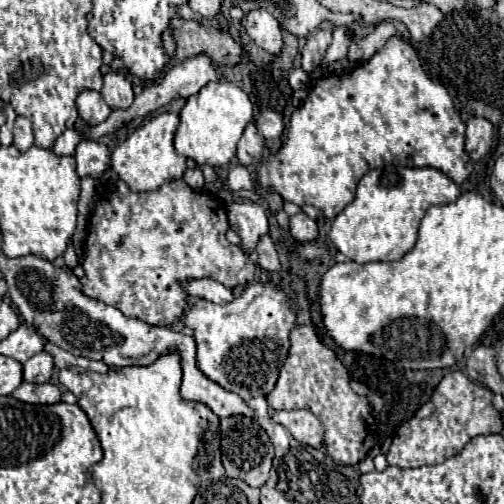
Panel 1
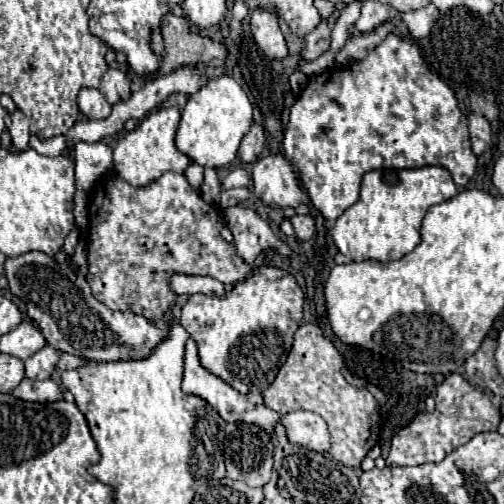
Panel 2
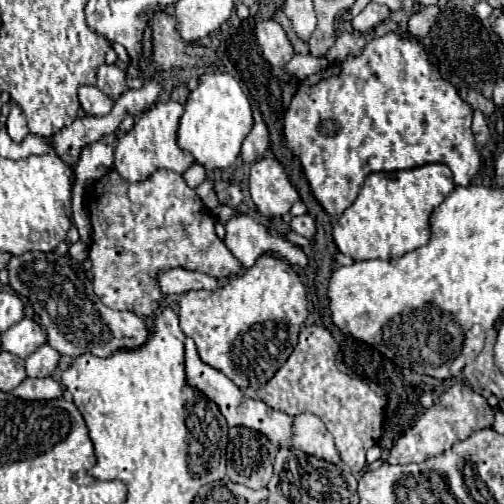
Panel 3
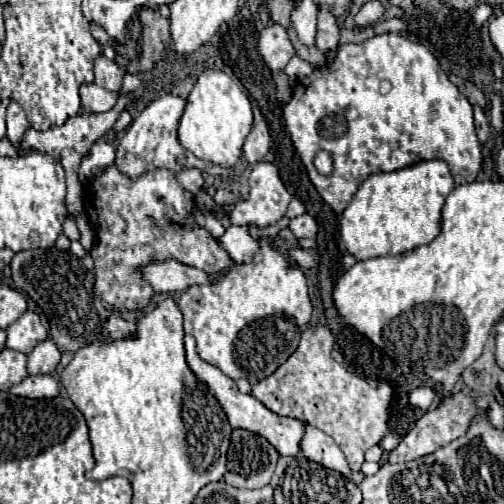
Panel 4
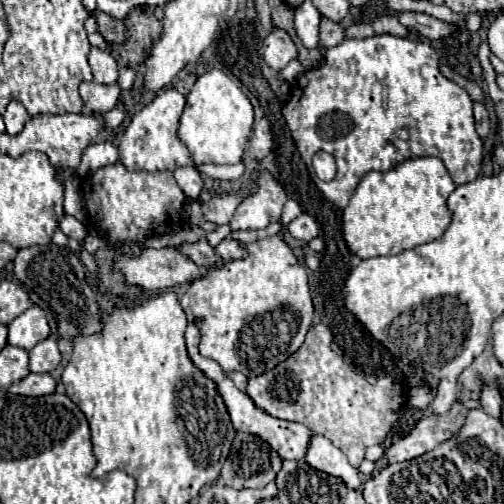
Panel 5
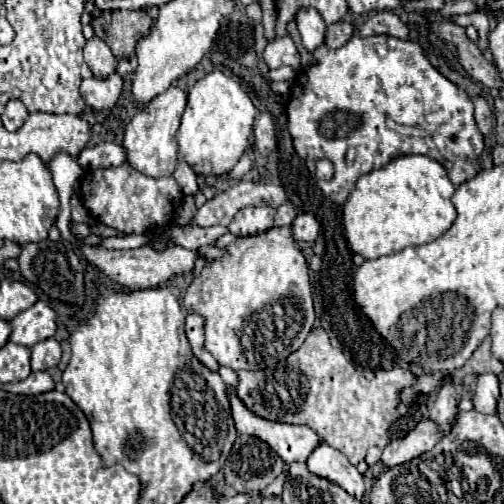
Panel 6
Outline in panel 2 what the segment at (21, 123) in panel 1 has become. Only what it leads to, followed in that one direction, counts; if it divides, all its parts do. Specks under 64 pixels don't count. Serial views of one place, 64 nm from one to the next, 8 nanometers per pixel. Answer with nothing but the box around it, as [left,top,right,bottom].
[10,110,30,150]

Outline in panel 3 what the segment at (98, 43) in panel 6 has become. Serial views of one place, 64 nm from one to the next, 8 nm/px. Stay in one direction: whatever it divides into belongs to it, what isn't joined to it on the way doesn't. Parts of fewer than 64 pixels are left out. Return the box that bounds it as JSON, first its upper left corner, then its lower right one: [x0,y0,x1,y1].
[98,64,126,100]

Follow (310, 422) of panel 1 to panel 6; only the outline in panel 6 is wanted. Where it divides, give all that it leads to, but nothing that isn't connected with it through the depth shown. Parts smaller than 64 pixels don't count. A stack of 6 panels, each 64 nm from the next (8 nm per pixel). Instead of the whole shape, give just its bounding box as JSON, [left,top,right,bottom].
[306,442,366,500]

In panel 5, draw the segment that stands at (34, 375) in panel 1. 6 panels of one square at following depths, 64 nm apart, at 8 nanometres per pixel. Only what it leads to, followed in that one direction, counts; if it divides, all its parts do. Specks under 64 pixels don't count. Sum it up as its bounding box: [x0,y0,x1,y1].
[30,338,60,372]

